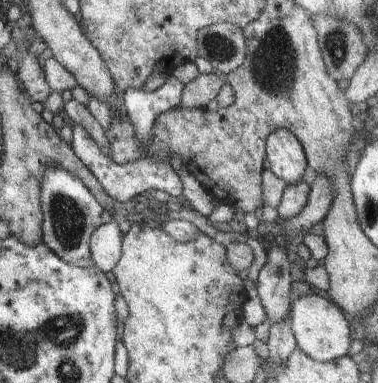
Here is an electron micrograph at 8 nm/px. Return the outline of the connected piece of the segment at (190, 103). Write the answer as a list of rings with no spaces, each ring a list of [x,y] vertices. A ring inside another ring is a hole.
[[[201,73],[192,82],[184,85],[180,99],[181,109],[205,108],[219,95],[224,77],[217,73]]]

